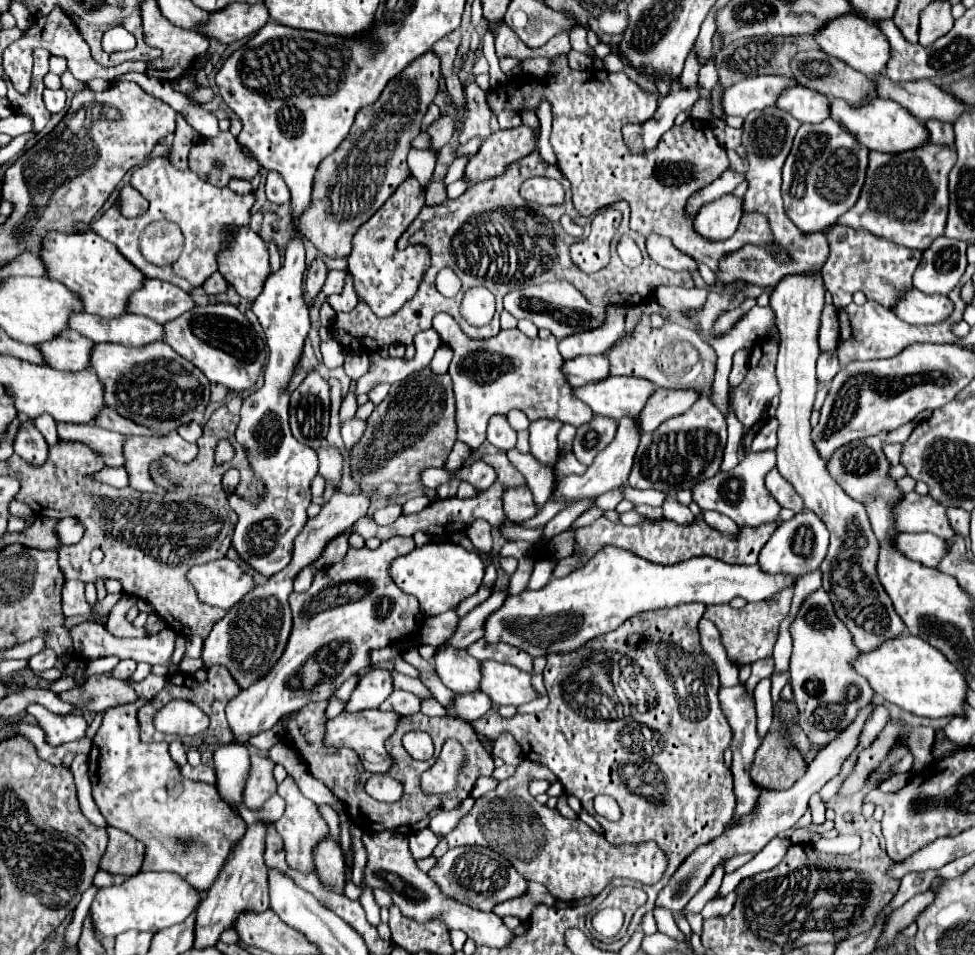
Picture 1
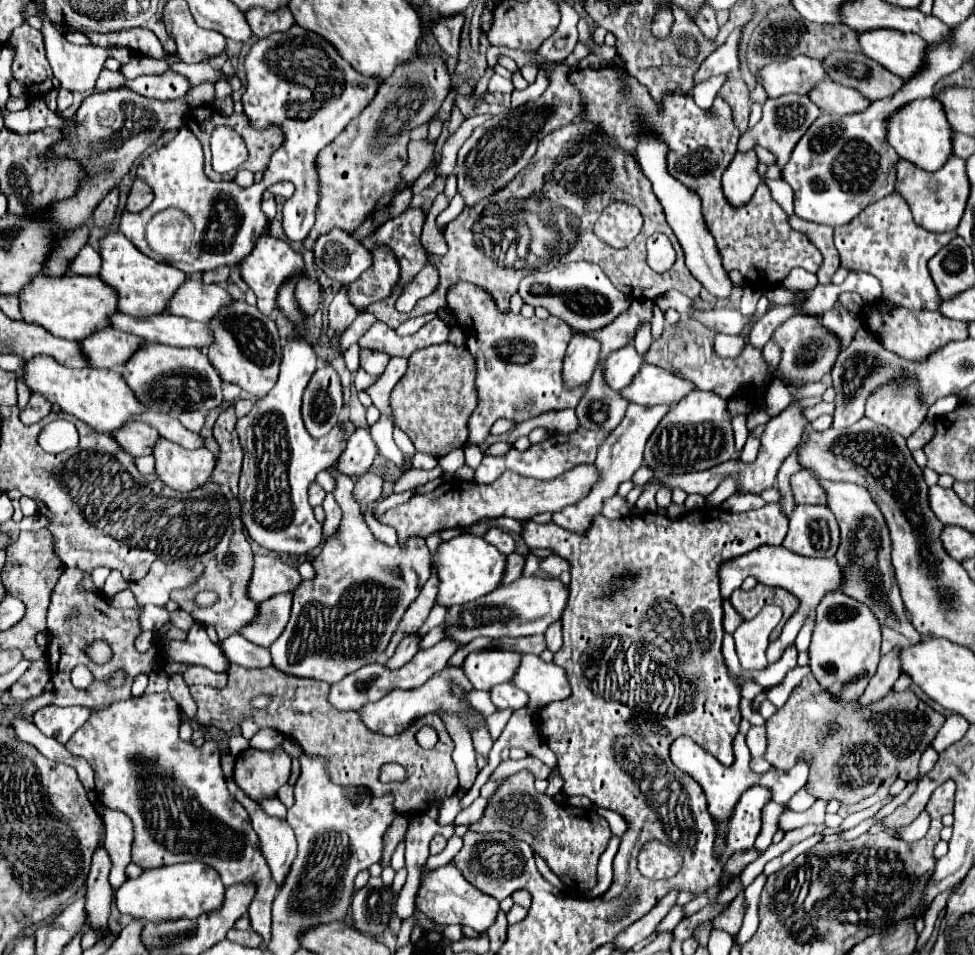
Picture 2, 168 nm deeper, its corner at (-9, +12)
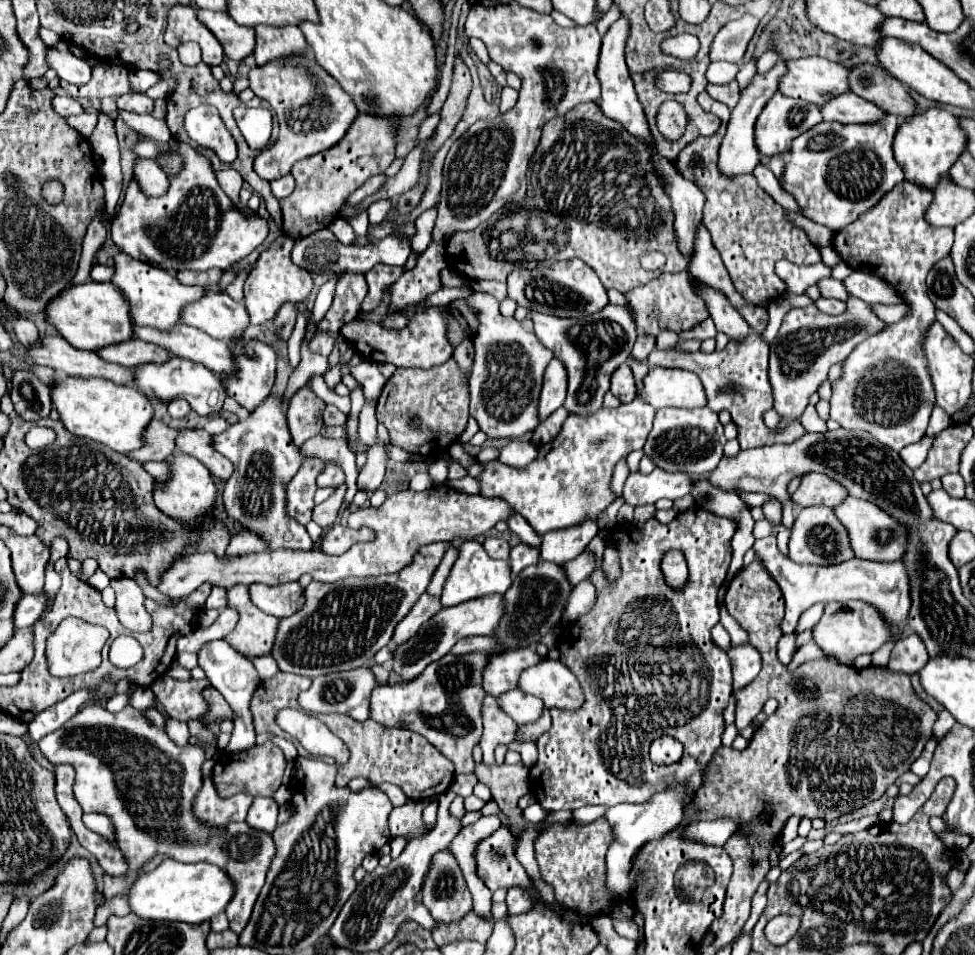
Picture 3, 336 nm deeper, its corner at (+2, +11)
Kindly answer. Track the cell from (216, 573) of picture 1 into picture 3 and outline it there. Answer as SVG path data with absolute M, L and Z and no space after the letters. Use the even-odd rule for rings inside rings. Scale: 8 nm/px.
M252 583L250 597L252 603L262 609L264 613L270 613L278 619L290 617L294 611L298 611L304 605L304 593L302 587L294 583L280 583L280 585L264 585L264 583Z

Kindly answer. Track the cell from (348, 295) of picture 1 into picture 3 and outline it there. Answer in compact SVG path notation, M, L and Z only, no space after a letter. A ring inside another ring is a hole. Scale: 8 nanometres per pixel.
M320 331L320 333L316 333L316 337L310 341L310 349L316 351L316 353L320 353L320 355L324 355L324 357L328 357L330 351L334 349L334 341L336 341L336 337L328 335L328 331L326 331L326 333Z

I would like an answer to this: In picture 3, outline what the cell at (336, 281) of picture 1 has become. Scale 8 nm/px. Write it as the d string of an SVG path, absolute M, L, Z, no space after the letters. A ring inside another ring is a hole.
M322 229L316 231L304 239L296 239L294 249L292 249L292 261L310 271L310 273L318 273L318 275L338 275L340 271L352 271L352 273L366 273L370 271L376 263L386 263L386 265L404 265L406 259L410 255L410 239L400 239L400 237L384 237L376 243L368 243L368 245L344 245L336 239L336 235L332 235L332 231Z

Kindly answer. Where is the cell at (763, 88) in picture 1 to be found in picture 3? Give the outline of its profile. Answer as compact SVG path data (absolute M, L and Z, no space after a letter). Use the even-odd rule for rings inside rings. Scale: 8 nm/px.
M800 57L786 61L786 75L780 77L782 95L822 105L828 97L848 91L848 69L824 57Z

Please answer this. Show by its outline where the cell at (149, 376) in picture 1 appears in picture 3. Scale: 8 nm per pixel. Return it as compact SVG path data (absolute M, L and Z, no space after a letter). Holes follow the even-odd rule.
M176 355L168 359L168 363L146 363L144 367L134 367L132 377L132 385L142 391L148 399L160 399L162 403L170 403L170 399L186 399L198 415L218 413L226 399L224 385L214 371L208 371L206 367L200 367L200 363L192 363Z

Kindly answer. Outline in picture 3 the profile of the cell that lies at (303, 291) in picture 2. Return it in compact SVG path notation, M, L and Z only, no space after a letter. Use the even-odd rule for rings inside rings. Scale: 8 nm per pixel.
M284 303L284 307L280 307L280 311L276 315L276 327L278 327L280 339L290 337L290 333L294 331L294 325L296 325L296 315L298 315L298 307L292 307L292 303Z

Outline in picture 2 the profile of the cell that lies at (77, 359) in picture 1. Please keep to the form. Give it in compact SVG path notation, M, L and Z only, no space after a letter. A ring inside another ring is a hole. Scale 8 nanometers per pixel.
M115 328L103 330L103 334L93 334L87 342L81 342L89 364L95 368L123 366L141 348L141 344L143 340L139 336Z

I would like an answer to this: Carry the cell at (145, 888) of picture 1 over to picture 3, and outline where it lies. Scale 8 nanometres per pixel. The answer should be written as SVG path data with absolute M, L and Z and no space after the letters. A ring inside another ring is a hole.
M166 859L156 869L142 873L126 891L134 915L154 921L202 923L222 913L234 895L232 881L224 871L210 863L180 863Z

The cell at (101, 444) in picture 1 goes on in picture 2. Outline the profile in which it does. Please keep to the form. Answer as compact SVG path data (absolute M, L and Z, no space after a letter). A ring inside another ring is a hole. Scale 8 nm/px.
M131 420L127 422L127 426L123 426L119 434L115 434L115 438L131 456L137 458L137 456L153 454L153 446L161 436L153 426L139 420Z

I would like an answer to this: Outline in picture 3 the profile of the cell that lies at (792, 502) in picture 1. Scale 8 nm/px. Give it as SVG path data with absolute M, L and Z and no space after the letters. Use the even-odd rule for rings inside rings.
M806 473L804 479L800 481L800 487L794 491L792 501L800 507L810 507L810 505L836 507L844 497L846 497L844 487L840 487L840 483L836 483L828 475Z

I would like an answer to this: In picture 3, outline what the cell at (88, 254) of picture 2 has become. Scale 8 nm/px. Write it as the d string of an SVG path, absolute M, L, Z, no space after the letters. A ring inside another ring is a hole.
M92 265L92 271L90 271L90 279L94 281L110 281L112 277L112 267L106 267L106 265Z

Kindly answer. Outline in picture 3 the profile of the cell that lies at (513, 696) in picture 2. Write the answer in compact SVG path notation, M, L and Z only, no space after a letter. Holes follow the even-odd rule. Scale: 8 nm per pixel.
M512 689L504 695L498 695L498 707L506 711L518 725L526 725L540 717L544 703L538 697L522 693L520 689Z

